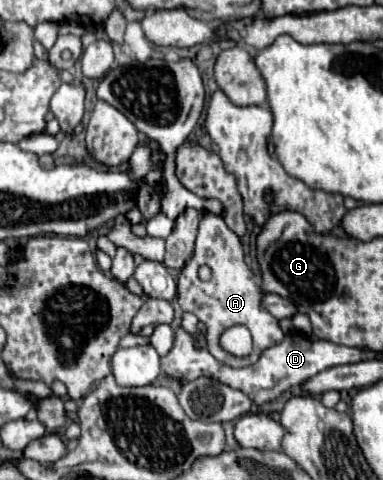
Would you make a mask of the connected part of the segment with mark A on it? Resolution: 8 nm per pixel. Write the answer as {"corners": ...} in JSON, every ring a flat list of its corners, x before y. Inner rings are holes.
{"corners":[[212,213,204,215,200,221,200,227,198,227,194,255,184,265,180,279,178,279,178,303,180,303,182,311,194,313,206,325,208,351,216,359,220,359,220,363,224,363,228,367,248,367,248,365,256,363,256,359,260,357,260,353,264,349,268,349,276,343,282,343,284,333,278,325,278,319,268,315,268,311,264,311,262,299,264,299,264,291,262,291,262,287,256,285,252,269,244,261,244,249,242,249,240,239,226,227,226,223,220,215,212,215],[202,265,210,267,210,271,212,271,212,277,208,281,202,281,198,277,198,269],[232,325,244,325,250,329,254,349,248,357,238,359,220,349,218,337,222,335,224,329,228,329]]}

